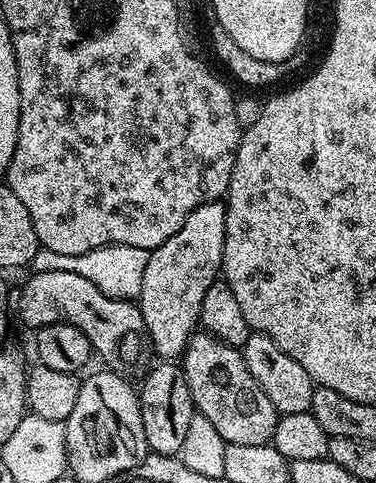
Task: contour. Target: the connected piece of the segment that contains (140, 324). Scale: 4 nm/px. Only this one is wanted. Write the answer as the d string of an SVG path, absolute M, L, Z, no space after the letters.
M50 270L32 273L30 277L19 294L19 318L25 325L38 328L58 322L73 324L73 328L81 328L81 332L89 336L92 351L98 357L100 354L107 364L135 362L143 346L145 350L145 320L134 301L105 296L105 292L101 292L93 280L77 276L77 272Z

